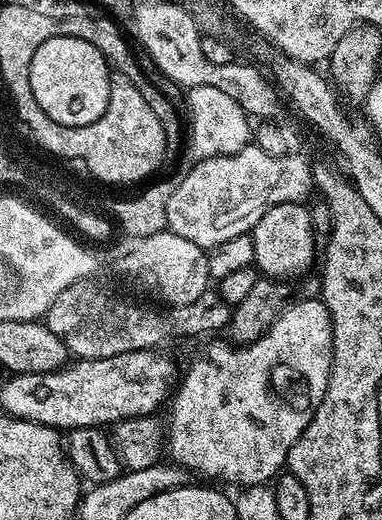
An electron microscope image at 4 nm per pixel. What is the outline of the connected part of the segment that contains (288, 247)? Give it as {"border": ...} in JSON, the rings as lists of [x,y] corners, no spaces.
{"border":[[[299,202],[276,203],[263,210],[257,223],[250,228],[252,235],[252,255],[255,266],[261,276],[269,275],[272,279],[288,279],[291,275],[300,275],[312,263],[312,258],[317,258],[316,239],[312,236],[312,219],[308,216],[308,211]]]}

